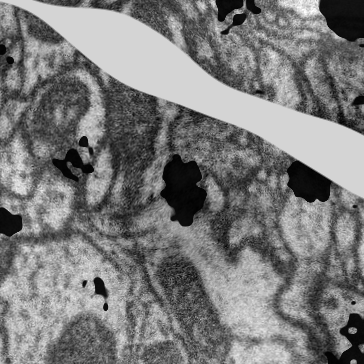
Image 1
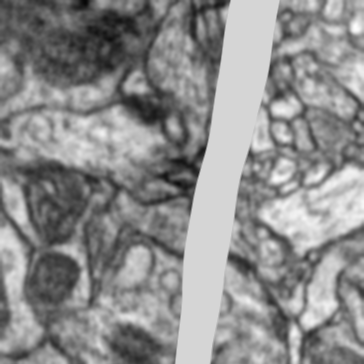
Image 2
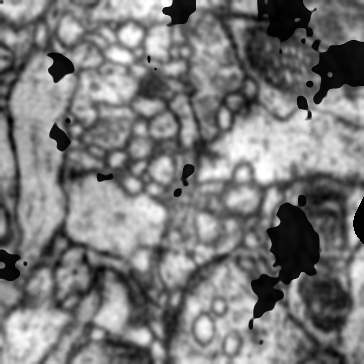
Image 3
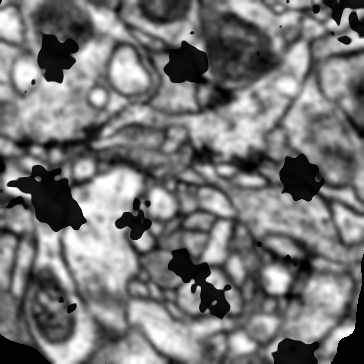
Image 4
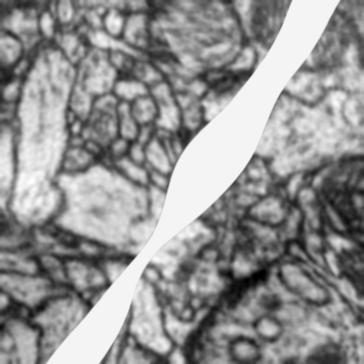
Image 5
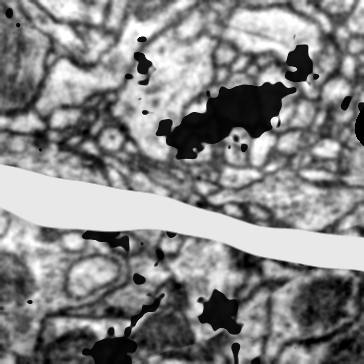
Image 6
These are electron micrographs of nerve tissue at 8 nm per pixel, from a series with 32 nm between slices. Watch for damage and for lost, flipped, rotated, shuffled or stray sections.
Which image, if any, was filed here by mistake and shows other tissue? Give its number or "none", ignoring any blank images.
1

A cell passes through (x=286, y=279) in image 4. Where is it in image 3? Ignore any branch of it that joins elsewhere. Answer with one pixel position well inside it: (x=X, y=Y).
(x=131, y=36)

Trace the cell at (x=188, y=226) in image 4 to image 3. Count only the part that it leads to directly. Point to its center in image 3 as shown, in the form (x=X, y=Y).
(x=164, y=127)

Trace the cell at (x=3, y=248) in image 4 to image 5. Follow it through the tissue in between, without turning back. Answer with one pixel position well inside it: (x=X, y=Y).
(x=29, y=291)

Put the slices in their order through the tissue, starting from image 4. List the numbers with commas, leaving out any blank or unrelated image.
4, 6, 2, 5, 3

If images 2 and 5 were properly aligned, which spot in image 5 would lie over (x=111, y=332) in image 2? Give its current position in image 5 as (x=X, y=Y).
(x=348, y=347)

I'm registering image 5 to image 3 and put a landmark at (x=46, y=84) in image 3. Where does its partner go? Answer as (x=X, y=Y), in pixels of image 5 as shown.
(x=50, y=79)

